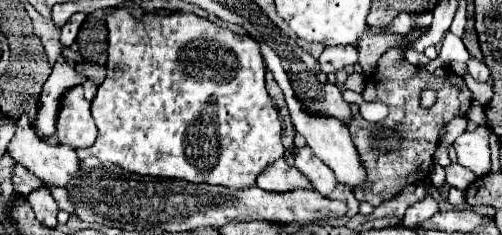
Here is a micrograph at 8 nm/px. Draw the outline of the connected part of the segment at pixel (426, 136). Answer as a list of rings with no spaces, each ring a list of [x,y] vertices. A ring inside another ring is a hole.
[[[392,48],[386,51],[377,62],[376,71],[372,73],[364,97],[368,101],[382,101],[388,105],[390,113],[380,123],[368,123],[358,113],[358,105],[352,105],[354,121],[348,125],[350,135],[354,137],[354,145],[366,165],[366,173],[370,173],[370,189],[362,193],[358,189],[356,199],[368,201],[370,205],[380,205],[382,201],[390,201],[396,197],[404,187],[412,183],[422,183],[430,173],[434,151],[438,147],[438,133],[440,129],[454,117],[464,117],[472,103],[472,93],[466,87],[464,79],[456,75],[448,67],[440,67],[440,77],[426,71],[424,67],[414,67],[410,63],[404,63],[396,69],[396,60],[403,57],[400,48]],[[422,89],[434,89],[436,91],[436,103],[432,107],[420,105],[420,93]]]

